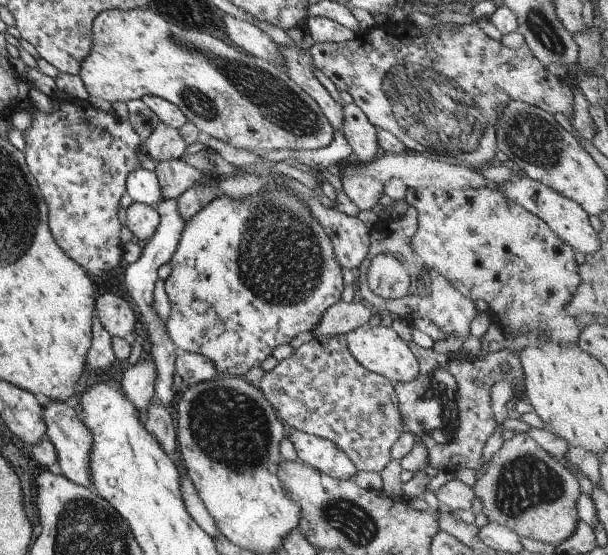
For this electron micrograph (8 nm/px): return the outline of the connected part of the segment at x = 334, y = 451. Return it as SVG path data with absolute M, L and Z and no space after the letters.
M293 430L288 439L297 459L331 478L347 480L358 471L345 452L330 440L300 430Z

